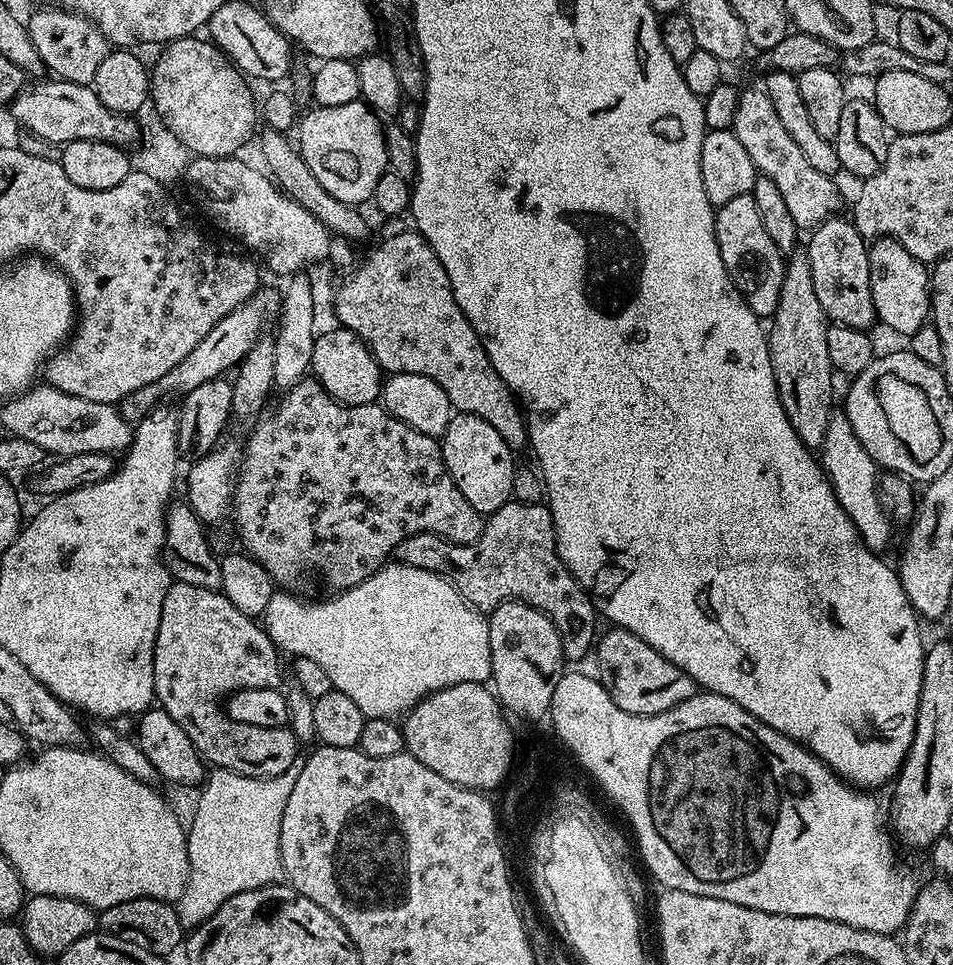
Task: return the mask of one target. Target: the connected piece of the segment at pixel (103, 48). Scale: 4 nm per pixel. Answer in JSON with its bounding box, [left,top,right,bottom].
[26,6,110,85]

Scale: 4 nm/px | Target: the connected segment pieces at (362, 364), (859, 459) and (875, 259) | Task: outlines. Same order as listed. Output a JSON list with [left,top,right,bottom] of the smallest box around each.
[[310,326,382,404],[818,410,891,551],[868,238,930,338]]

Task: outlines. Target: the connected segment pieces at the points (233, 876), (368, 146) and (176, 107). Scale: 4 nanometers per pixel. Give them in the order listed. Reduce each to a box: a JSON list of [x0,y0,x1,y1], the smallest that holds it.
[[174,767,296,930],[299,99,388,206],[150,35,258,158]]

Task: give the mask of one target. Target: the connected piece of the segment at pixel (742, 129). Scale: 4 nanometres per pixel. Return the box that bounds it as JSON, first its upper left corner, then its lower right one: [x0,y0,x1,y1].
[730,86,840,229]

